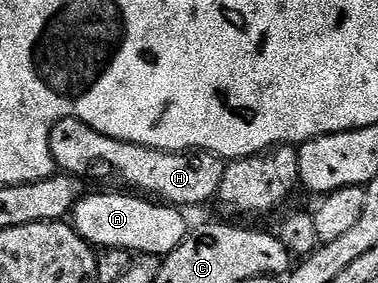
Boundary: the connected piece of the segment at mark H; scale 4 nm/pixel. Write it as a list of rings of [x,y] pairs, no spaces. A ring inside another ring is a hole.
[[[61,119],[52,125],[48,145],[52,149],[55,168],[61,174],[72,175],[75,179],[102,183],[105,179],[115,179],[123,183],[123,188],[134,193],[141,193],[146,197],[153,197],[171,207],[187,209],[186,207],[198,207],[201,203],[213,200],[220,189],[220,181],[224,181],[226,163],[219,155],[210,151],[157,151],[144,145],[136,145],[128,141],[120,141],[116,137],[108,137],[79,119]]]

